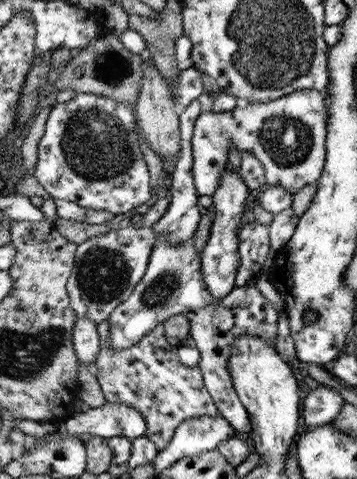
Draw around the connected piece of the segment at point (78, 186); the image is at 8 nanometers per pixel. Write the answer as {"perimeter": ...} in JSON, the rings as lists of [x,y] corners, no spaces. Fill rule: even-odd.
{"perimeter":[[[77,93],[71,100],[54,105],[37,146],[36,179],[54,199],[74,201],[86,209],[108,213],[132,212],[150,197],[150,172],[140,151],[136,125],[135,112],[130,104],[114,101],[105,95]]]}

